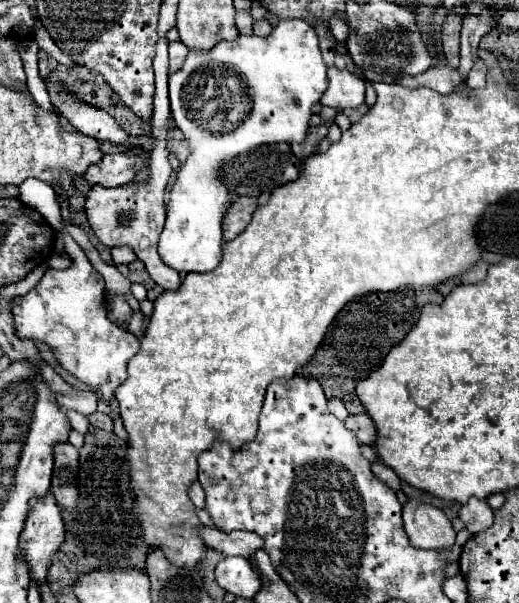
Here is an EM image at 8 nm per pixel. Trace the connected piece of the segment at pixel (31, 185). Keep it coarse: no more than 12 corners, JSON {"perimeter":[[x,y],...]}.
{"perimeter":[[39,179],[19,185],[21,201],[63,229],[57,195]]}

